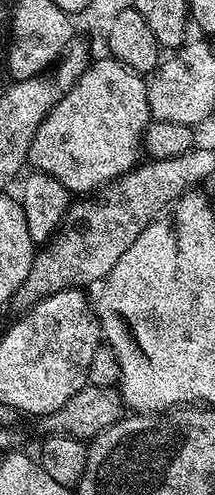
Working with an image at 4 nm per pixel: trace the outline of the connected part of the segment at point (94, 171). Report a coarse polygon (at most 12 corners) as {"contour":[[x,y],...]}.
{"contour":[[96,58],[27,163],[79,197],[137,166],[148,80]]}

